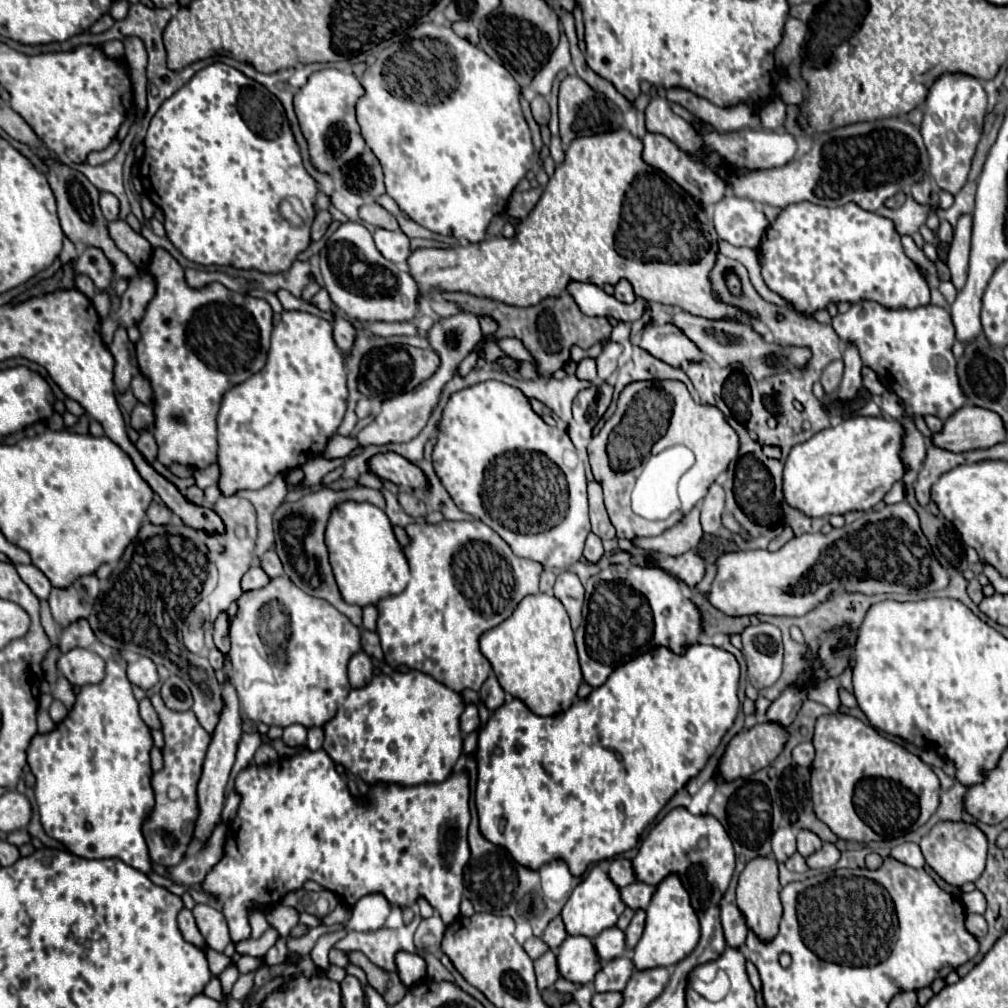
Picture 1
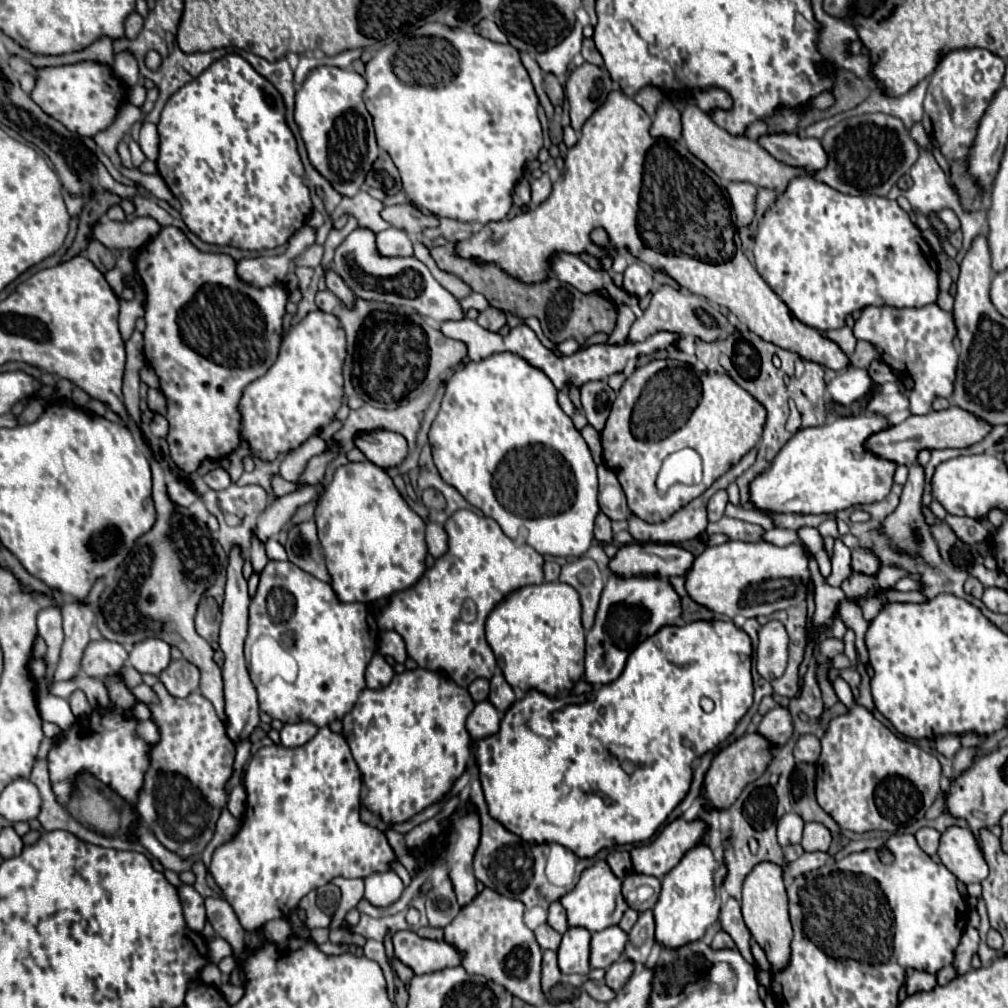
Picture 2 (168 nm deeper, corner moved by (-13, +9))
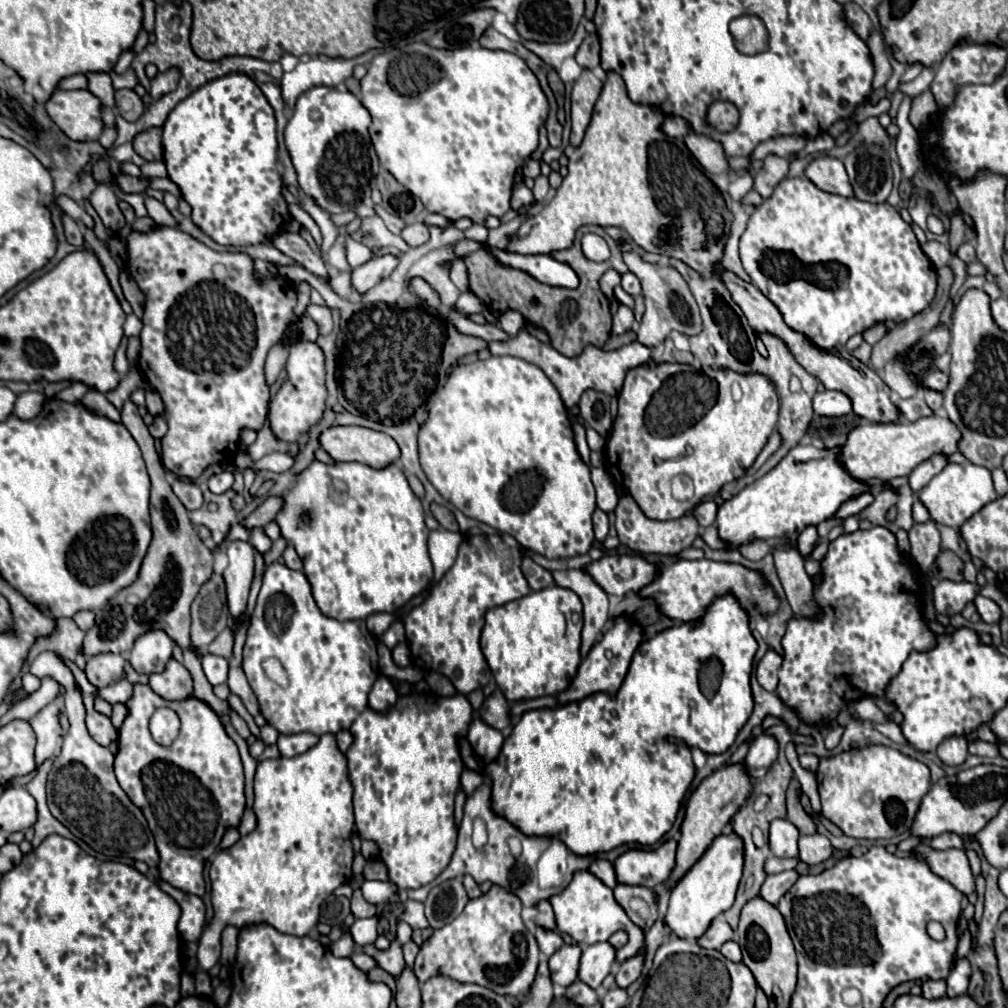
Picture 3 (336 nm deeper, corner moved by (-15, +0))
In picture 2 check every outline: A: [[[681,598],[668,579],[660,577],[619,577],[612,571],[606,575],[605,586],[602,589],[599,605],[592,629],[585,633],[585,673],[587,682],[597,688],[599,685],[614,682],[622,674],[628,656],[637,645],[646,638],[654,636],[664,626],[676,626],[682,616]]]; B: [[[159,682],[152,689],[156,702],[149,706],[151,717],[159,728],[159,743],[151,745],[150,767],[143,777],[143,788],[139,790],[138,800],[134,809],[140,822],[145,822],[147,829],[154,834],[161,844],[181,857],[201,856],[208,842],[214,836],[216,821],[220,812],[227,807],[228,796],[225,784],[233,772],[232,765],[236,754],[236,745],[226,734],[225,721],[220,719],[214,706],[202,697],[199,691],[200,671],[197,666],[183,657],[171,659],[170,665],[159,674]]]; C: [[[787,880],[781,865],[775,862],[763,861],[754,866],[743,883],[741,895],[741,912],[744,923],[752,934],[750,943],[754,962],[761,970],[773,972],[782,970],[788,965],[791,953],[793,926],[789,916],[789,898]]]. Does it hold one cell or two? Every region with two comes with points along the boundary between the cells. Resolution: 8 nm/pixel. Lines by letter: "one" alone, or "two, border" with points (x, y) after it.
A: one
B: two, border (159, 682), (175, 697), (186, 697), (190, 693), (198, 691)
C: two, border (753, 940), (763, 949), (772, 971)

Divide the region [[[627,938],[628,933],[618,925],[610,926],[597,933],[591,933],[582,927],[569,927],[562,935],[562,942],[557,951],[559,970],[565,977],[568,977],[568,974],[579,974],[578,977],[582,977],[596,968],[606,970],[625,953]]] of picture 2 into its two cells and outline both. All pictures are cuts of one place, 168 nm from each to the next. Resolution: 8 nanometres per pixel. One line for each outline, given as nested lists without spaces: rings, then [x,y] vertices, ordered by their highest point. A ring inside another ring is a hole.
[[[610,926],[592,933],[590,949],[591,969],[608,969],[625,953],[628,933],[620,926]]]
[[[569,927],[562,935],[558,948],[558,966],[562,975],[579,974],[578,977],[591,972],[590,949],[592,933],[582,927]]]

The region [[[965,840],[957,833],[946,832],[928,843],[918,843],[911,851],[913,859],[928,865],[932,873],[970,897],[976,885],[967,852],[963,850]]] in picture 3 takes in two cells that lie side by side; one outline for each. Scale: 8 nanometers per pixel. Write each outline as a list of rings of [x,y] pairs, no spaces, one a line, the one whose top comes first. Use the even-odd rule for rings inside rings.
[[[942,833],[942,835],[938,835],[938,837],[934,837],[928,842],[931,847],[939,850],[946,850],[951,848],[961,849],[965,844],[965,838],[958,835],[957,833]]]
[[[927,842],[918,843],[912,850],[913,859],[925,863],[932,873],[961,891],[967,897],[974,895],[975,877],[968,862],[967,852],[957,848],[934,849]]]

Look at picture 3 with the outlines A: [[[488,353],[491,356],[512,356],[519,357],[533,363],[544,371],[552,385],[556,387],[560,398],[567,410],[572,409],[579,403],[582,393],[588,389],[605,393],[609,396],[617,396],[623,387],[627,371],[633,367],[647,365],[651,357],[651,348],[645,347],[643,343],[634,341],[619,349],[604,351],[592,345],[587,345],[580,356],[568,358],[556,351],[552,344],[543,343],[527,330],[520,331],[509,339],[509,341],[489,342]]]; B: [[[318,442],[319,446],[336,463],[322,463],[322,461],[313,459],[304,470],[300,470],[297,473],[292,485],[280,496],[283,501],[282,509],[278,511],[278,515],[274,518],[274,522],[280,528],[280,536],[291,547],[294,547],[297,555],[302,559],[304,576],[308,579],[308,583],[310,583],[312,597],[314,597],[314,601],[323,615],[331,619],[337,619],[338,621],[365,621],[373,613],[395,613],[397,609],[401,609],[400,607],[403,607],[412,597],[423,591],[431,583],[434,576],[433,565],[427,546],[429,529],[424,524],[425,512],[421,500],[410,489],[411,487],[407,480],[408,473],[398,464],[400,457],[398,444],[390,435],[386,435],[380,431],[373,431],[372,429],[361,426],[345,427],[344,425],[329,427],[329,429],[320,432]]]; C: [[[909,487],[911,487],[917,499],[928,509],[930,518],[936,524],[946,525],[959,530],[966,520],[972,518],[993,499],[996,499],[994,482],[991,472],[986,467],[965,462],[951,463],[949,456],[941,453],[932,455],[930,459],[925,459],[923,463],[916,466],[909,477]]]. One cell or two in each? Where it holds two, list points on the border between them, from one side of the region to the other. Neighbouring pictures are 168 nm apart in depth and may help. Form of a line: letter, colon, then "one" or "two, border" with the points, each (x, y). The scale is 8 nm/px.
A: one
B: two, border (335, 461), (363, 462), (375, 468), (380, 468), (390, 462), (397, 463)
C: two, border (948, 461), (943, 469), (915, 494)

